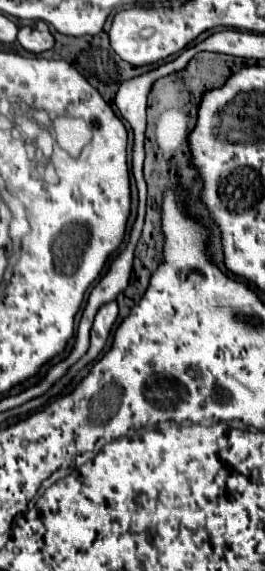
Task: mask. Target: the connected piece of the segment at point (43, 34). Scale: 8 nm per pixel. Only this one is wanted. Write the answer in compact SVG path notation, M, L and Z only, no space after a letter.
M35 21L33 25L21 27L17 41L21 43L23 49L31 53L43 53L55 45L55 37L45 21Z

